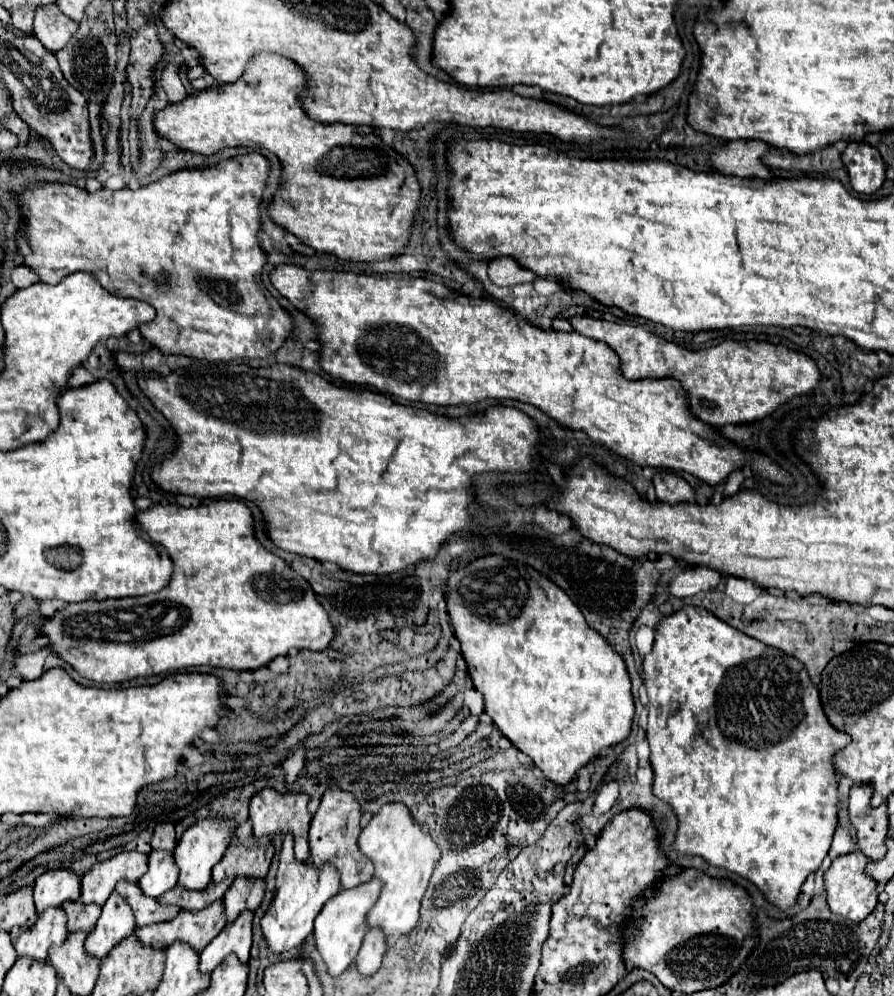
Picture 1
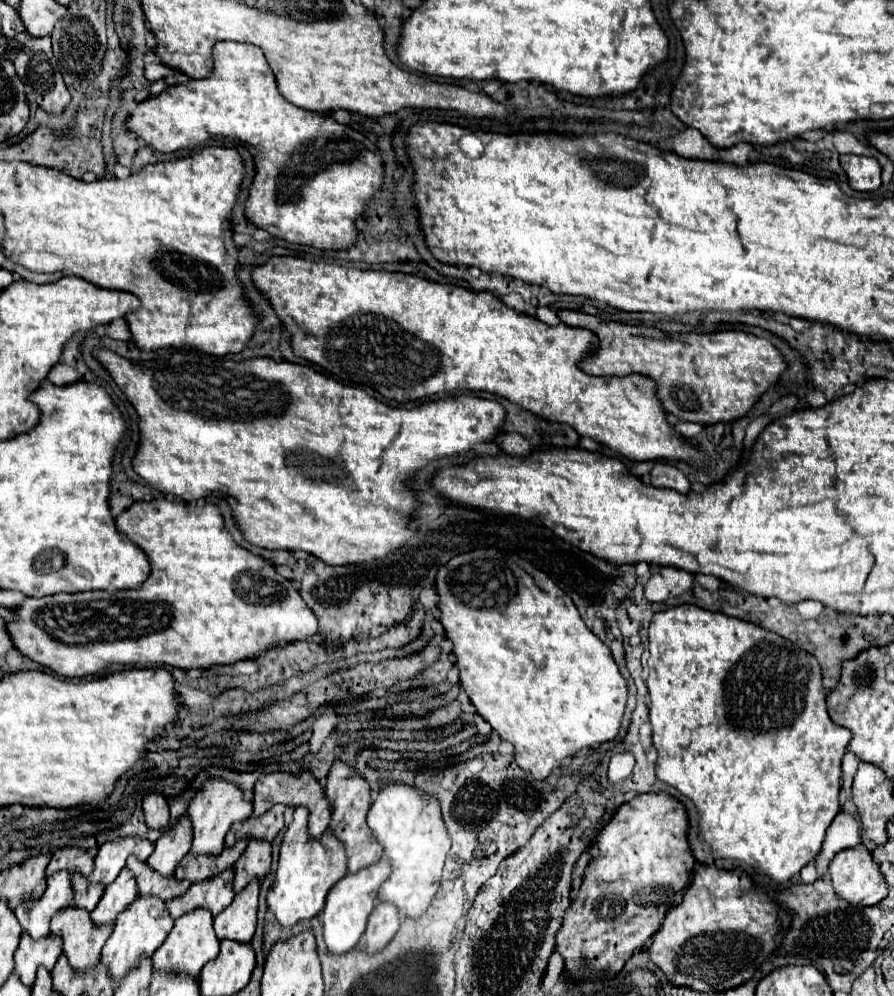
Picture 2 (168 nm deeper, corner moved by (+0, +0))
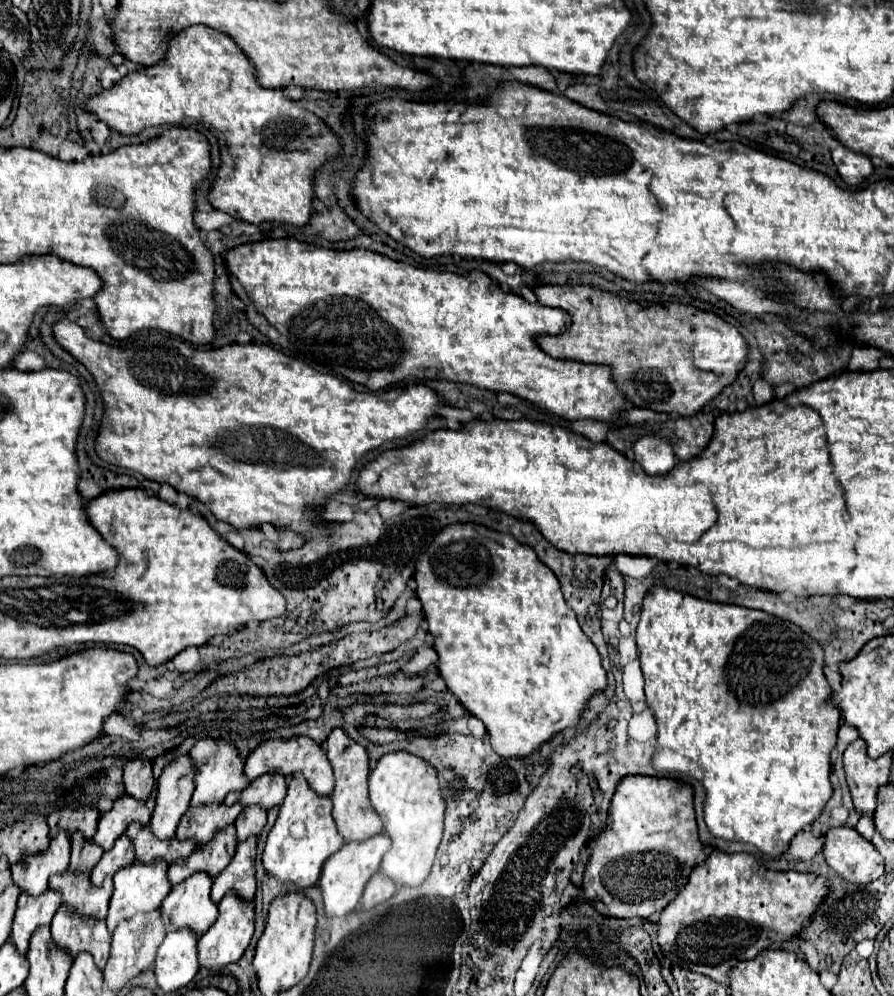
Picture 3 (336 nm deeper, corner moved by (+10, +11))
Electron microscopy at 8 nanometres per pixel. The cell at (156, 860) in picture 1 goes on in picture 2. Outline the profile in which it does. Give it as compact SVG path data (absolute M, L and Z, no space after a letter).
M181 815L179 821L155 841L155 851L151 853L147 863L155 871L169 877L175 873L177 863L189 853L189 849L191 849L191 821L187 815Z

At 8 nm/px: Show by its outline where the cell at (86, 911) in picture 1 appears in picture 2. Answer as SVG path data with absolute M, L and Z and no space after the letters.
M81 873L73 875L73 891L75 891L75 905L87 911L93 911L103 895L103 885L89 881Z

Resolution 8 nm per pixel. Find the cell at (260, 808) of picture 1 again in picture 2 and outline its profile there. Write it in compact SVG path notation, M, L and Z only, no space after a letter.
M303 769L299 773L287 773L287 771L273 771L273 773L265 773L257 779L255 783L255 811L253 815L261 815L267 809L271 809L277 803L289 805L289 807L307 807L309 809L309 833L319 837L321 833L325 833L329 829L329 821L331 821L331 801L325 795L325 789L321 787L321 783L313 777L311 769Z

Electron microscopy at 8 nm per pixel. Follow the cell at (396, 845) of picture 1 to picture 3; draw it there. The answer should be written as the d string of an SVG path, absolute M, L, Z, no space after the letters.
M391 752L369 774L369 800L383 822L383 834L391 838L391 848L379 870L397 886L421 886L431 872L443 834L445 802L439 792L437 770L409 752Z

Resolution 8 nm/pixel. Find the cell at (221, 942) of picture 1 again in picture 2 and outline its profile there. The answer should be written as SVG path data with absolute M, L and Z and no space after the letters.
M251 881L247 889L235 895L233 903L213 917L215 933L219 939L233 939L239 943L251 941L257 927L257 895L259 881Z

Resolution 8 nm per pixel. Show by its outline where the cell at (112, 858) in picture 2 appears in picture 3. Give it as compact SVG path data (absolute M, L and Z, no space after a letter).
M125 796L113 804L109 812L105 812L99 820L97 834L93 838L93 844L101 846L105 852L111 850L115 840L127 830L131 822L139 822L141 826L147 826L151 818L151 812L147 812L141 802L133 800L131 796Z

